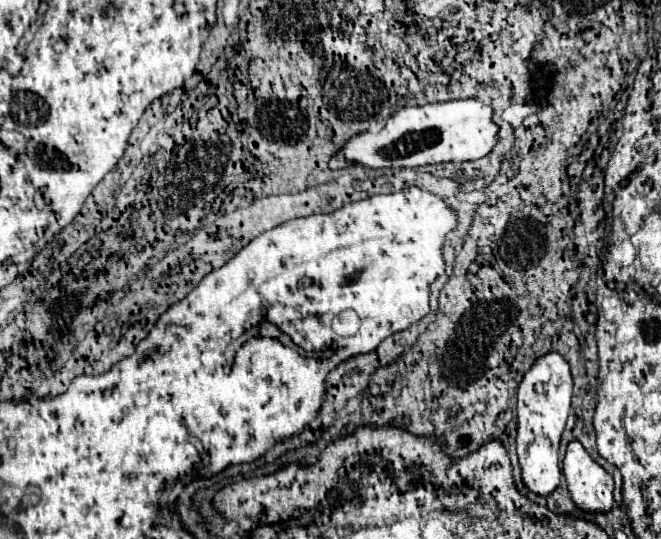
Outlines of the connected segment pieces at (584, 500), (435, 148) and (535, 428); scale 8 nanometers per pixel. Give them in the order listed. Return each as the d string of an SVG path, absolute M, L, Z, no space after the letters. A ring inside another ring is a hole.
M571 442L567 446L563 476L577 508L585 512L609 512L613 508L611 474L595 464L579 442Z
M451 100L427 106L401 108L387 126L377 132L353 136L337 156L331 158L331 168L345 168L347 164L361 164L369 168L405 168L439 162L465 162L485 158L497 144L499 126L493 122L493 108L479 100Z
M555 352L541 356L519 384L517 454L523 484L537 496L549 496L559 486L559 442L571 410L571 390L573 380L569 364Z

